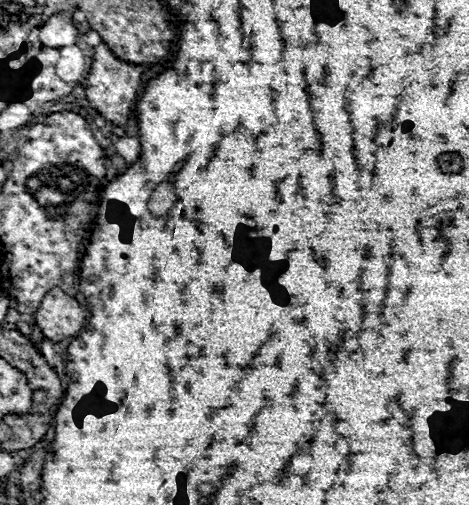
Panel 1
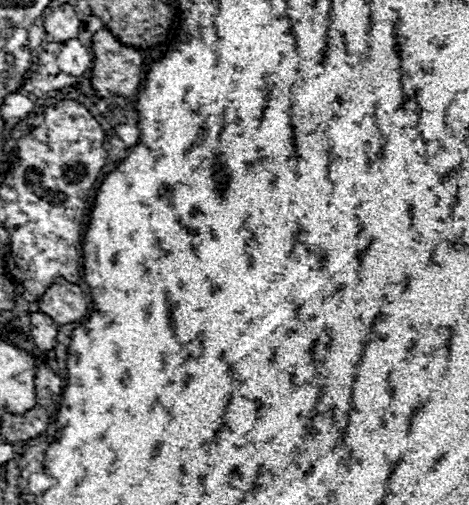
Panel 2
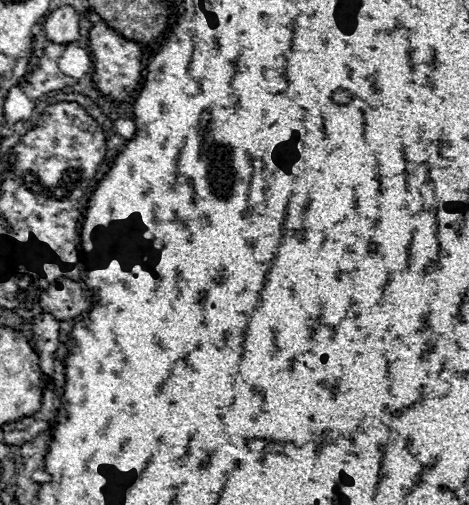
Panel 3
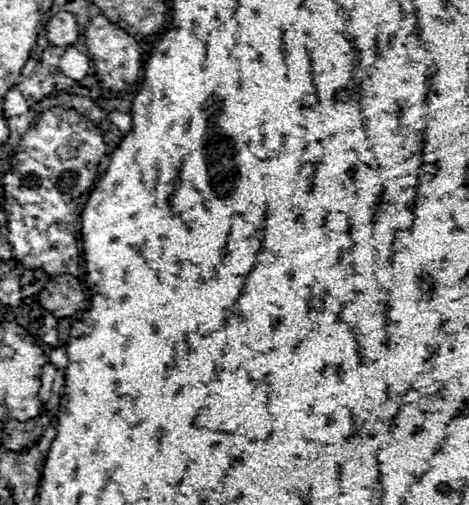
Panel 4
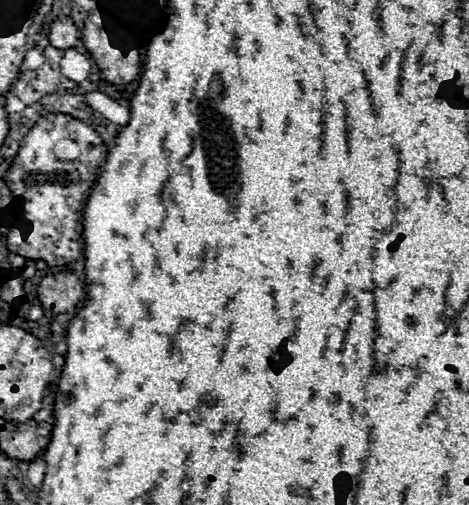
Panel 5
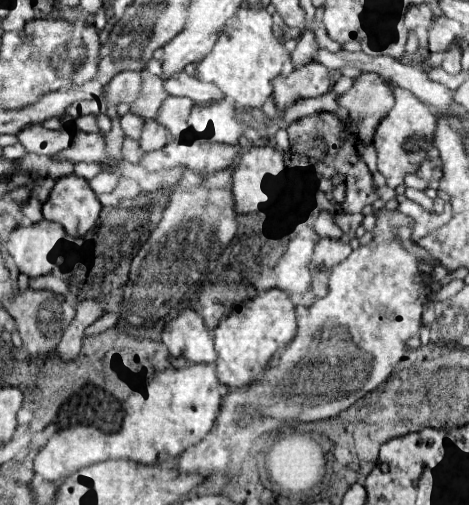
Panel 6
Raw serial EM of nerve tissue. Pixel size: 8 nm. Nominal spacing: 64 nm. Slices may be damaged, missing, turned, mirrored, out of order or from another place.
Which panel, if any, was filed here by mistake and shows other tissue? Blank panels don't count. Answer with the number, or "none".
6

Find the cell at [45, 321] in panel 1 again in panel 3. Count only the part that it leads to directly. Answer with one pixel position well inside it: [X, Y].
[64, 300]

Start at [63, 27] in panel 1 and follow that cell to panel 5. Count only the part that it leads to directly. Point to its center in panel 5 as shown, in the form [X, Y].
[64, 35]

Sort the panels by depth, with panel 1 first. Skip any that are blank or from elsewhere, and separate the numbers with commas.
1, 2, 3, 4, 5

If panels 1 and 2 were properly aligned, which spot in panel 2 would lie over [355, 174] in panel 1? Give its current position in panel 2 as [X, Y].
[352, 184]

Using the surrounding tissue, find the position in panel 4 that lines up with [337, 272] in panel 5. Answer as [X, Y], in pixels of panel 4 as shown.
[337, 272]

